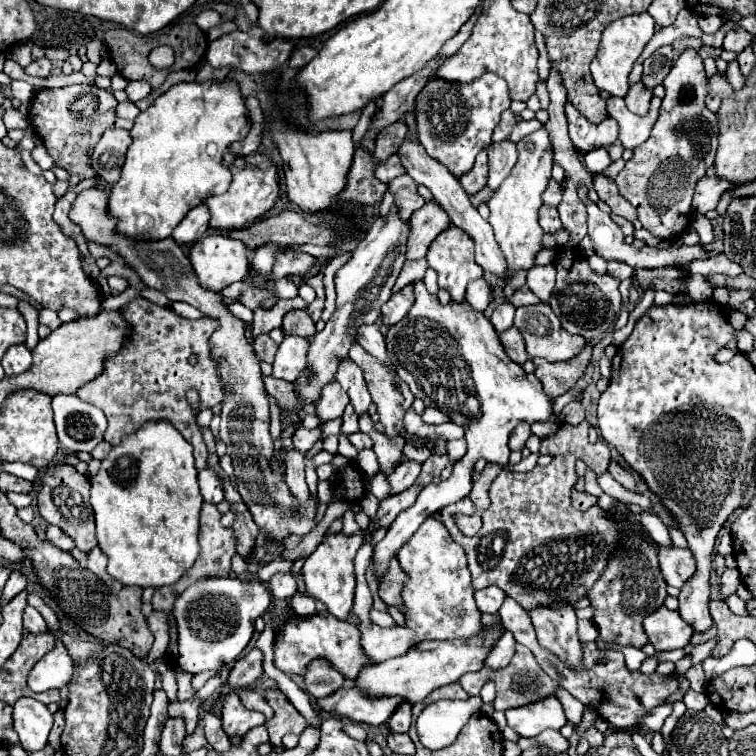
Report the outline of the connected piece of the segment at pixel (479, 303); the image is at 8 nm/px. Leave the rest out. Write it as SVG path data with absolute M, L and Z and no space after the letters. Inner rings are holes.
M485 277L469 283L469 285L467 285L467 295L465 295L465 299L467 299L467 303L469 303L473 309L485 311L487 305L489 305L489 301L491 301L491 283L489 283Z

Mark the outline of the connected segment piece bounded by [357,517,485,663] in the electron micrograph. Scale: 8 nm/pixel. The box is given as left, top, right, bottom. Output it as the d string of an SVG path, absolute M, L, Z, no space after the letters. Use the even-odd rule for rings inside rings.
M428 517L425 523L415 531L415 535L409 539L409 543L405 543L397 555L401 567L409 573L411 581L407 583L407 587L403 589L403 601L407 605L407 619L405 619L405 627L393 627L393 629L381 629L373 623L363 623L361 615L357 615L359 619L359 631L361 631L361 645L363 645L363 653L369 661L385 661L389 657L397 657L407 653L407 649L411 649L413 645L417 645L419 641L425 639L447 639L447 641L455 641L455 639L469 639L477 633L481 633L485 629L485 625L481 623L481 611L475 605L473 599L473 585L471 585L471 575L467 571L467 557L465 551L461 549L461 545L457 545L449 531L445 529L445 525L441 525L441 521L434 517Z

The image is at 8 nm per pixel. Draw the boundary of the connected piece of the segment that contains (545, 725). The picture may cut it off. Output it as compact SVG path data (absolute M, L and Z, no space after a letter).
M545 697L533 705L523 705L521 709L505 711L507 725L515 729L521 737L537 737L545 729L559 731L567 719L557 697Z

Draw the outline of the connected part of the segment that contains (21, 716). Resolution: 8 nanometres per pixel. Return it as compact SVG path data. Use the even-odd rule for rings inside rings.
M21 697L13 705L13 725L23 749L27 753L33 753L41 751L47 745L47 735L53 725L53 715L49 713L47 705L31 697Z

